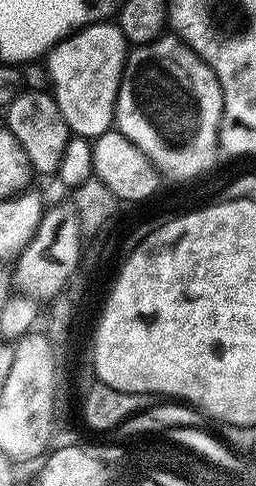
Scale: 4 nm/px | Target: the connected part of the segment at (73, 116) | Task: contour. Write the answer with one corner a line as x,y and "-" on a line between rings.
114,22
87,24
50,49
52,95
73,135
93,138
111,131
127,55
126,39

